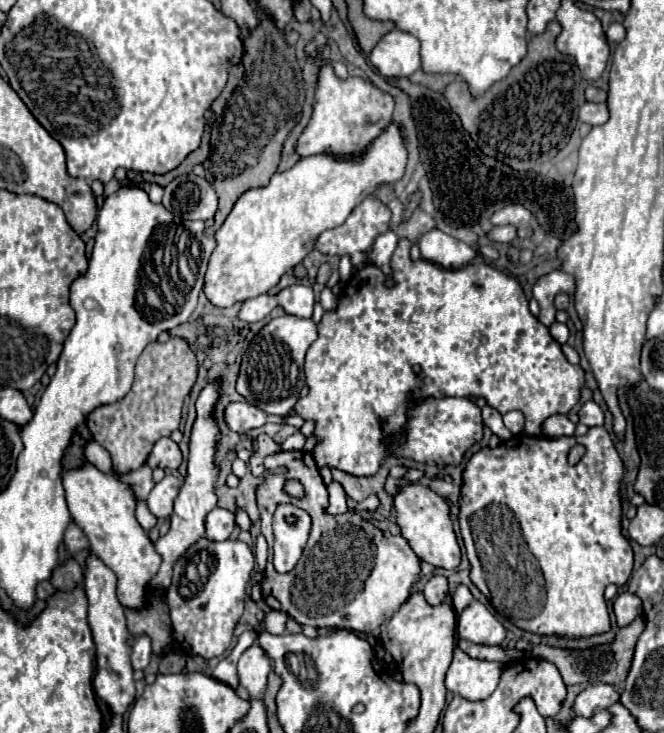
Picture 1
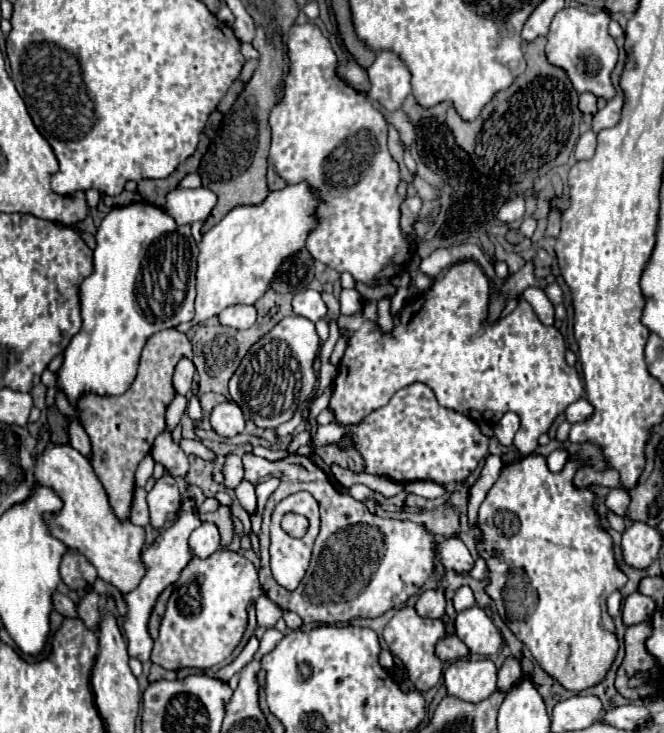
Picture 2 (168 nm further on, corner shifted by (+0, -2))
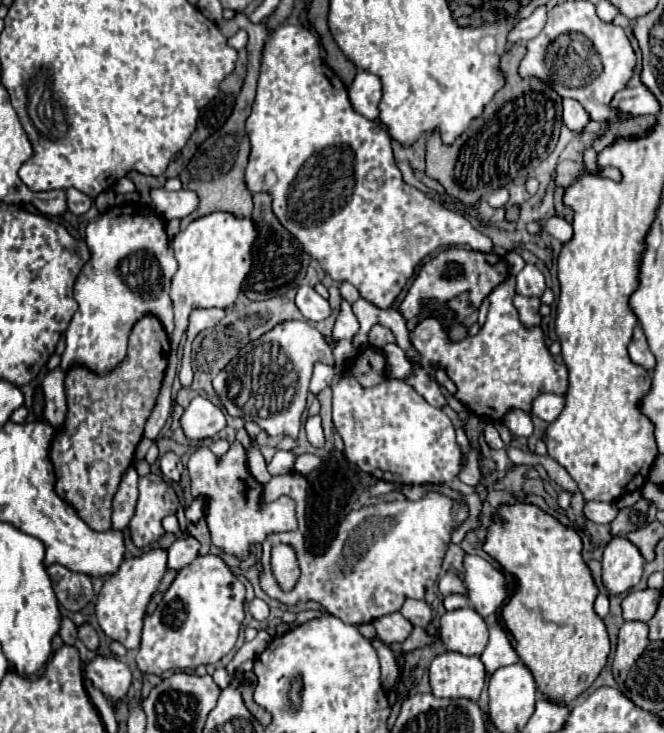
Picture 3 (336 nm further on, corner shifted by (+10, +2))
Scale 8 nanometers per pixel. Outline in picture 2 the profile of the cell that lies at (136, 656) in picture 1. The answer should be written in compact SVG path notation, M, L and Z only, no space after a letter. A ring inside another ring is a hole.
M186 501L182 505L182 511L180 511L180 517L178 521L168 527L166 531L162 531L156 541L142 551L140 555L140 563L144 565L146 573L144 577L140 579L138 587L130 593L124 595L124 601L126 601L126 617L124 617L124 633L126 633L126 639L128 639L128 653L130 657L138 657L140 661L148 661L150 659L150 651L152 651L152 637L148 633L148 619L150 619L150 613L156 605L156 599L160 597L160 593L172 585L182 569L188 565L192 553L190 553L190 547L188 547L188 537L190 533L200 525L198 521L198 515L194 513L194 501Z

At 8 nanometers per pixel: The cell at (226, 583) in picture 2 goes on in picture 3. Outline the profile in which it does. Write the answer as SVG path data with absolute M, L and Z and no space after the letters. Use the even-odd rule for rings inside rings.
M198 555L190 565L182 567L164 593L162 603L156 607L152 615L144 617L144 631L142 631L142 645L136 655L138 669L142 673L162 675L168 669L194 669L198 665L208 665L220 661L228 655L238 639L240 625L244 621L244 585L242 581L230 571L218 555Z

